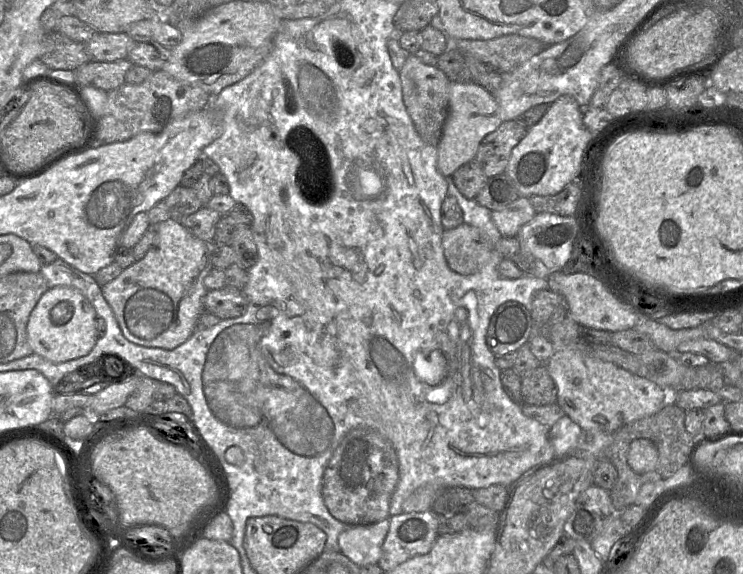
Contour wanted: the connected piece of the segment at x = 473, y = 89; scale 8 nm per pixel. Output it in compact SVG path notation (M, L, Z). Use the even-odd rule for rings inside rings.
M450 82L449 111L437 145L437 167L444 177L452 176L465 163L475 159L482 140L502 123L494 96L477 83Z

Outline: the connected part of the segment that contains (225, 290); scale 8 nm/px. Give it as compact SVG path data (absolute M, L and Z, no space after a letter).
M223 287L209 290L204 298L204 310L220 318L220 320L242 316L247 310L247 298L242 289Z

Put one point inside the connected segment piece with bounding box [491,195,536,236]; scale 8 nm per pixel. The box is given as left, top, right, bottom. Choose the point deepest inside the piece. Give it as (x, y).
(509, 220)

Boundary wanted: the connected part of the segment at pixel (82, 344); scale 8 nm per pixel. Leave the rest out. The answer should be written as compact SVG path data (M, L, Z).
M72 287L49 288L32 310L26 325L33 353L53 363L87 355L96 343L96 312L88 299Z

